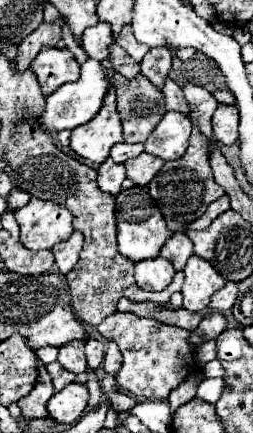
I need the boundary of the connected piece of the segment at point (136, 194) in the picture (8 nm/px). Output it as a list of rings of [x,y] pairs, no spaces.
[[[131,187],[117,195],[117,243],[121,255],[133,261],[155,259],[171,235],[173,233],[167,229],[159,207],[143,187]]]

